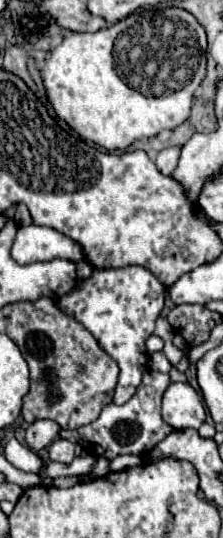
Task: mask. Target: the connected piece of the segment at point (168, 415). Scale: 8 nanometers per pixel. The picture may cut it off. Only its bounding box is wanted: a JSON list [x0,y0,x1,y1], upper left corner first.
[163,383,205,429]

